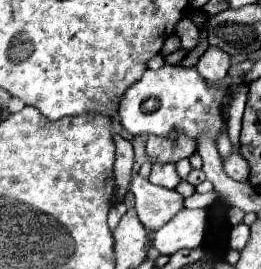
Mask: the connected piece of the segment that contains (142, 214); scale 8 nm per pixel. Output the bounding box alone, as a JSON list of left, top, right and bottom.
[130,173,184,229]

